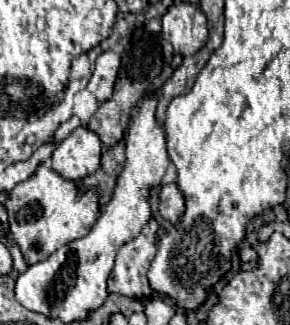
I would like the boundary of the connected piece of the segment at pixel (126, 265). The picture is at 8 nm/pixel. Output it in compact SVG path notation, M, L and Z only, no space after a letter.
M152 218L132 242L119 248L114 261L114 270L108 278L108 292L122 294L128 298L170 300L168 296L152 290L146 276L150 262L156 256L158 230L160 224L158 220Z

